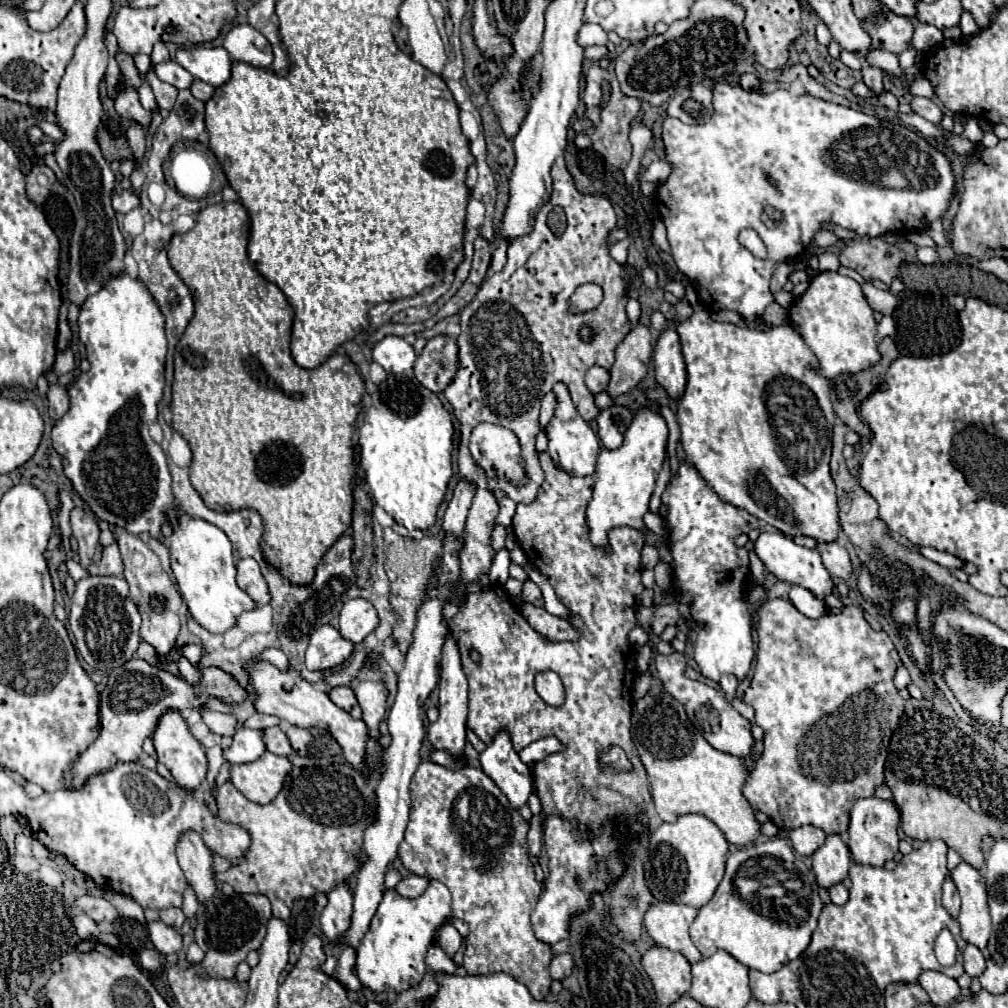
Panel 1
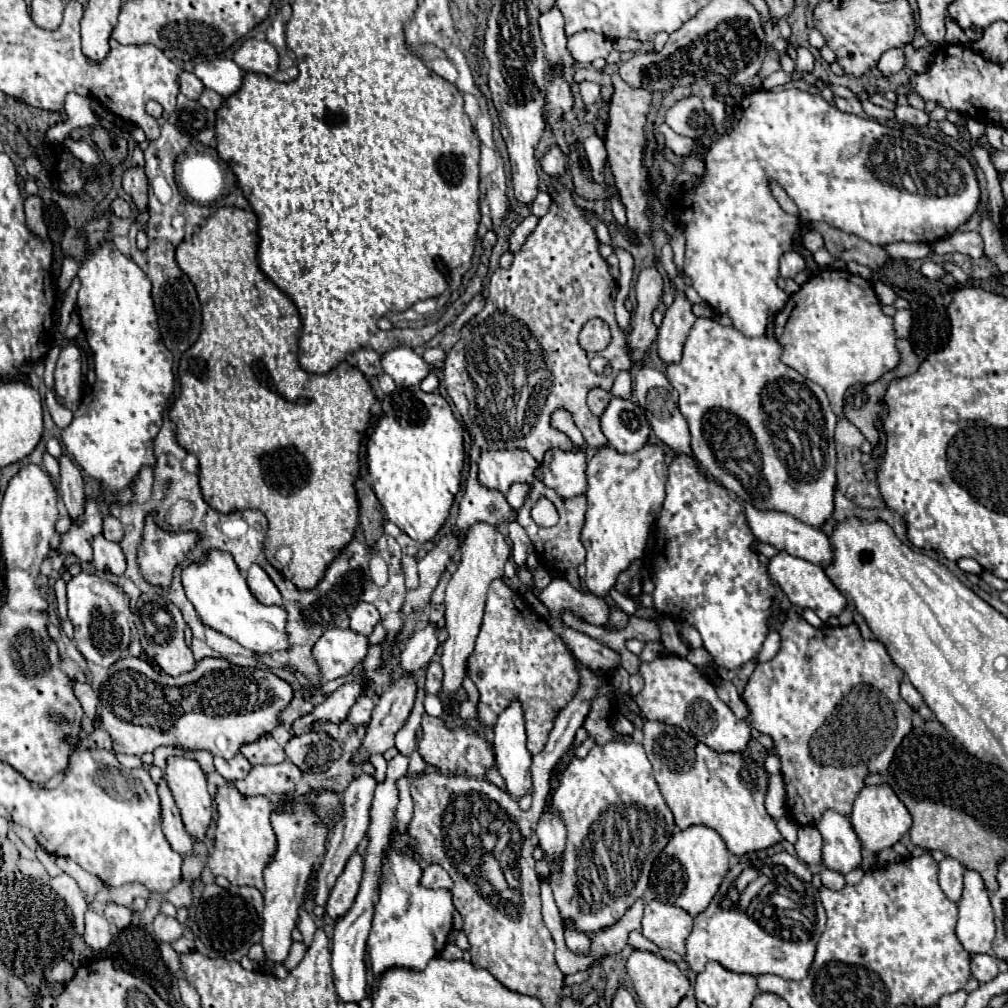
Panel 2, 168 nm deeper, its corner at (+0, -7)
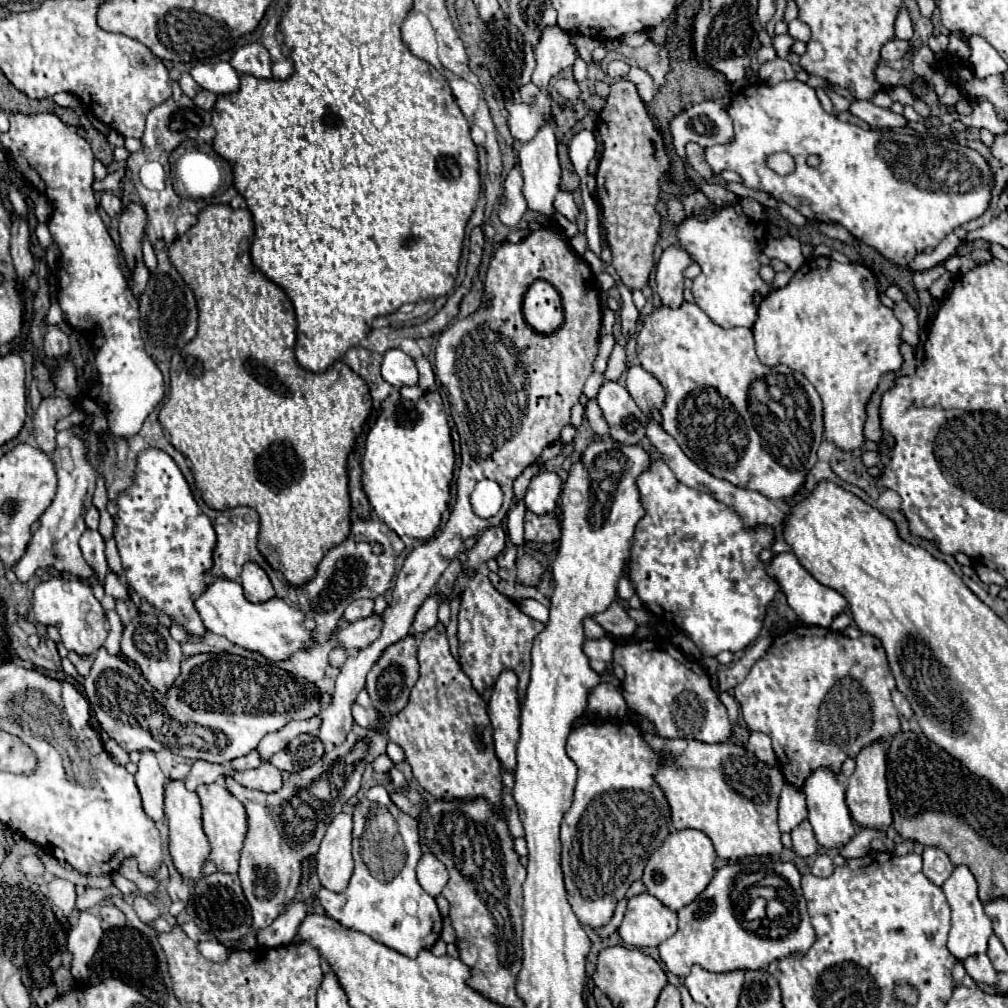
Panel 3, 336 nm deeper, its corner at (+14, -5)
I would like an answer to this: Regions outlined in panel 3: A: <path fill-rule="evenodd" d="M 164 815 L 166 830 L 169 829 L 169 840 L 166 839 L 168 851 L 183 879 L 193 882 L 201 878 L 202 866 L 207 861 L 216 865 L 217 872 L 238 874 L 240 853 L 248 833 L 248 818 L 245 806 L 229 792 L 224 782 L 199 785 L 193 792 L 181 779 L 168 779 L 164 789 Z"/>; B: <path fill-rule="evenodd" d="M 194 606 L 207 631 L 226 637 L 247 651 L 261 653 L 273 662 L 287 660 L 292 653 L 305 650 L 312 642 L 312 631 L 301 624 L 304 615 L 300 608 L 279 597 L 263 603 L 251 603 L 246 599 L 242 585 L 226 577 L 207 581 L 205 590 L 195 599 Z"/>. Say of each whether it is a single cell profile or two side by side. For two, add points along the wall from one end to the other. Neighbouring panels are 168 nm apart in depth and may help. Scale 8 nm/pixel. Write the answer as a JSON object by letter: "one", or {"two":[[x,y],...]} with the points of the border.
{"A":{"two":[[196,792],[201,806],[202,830],[209,846],[208,860]]},"B":"one"}

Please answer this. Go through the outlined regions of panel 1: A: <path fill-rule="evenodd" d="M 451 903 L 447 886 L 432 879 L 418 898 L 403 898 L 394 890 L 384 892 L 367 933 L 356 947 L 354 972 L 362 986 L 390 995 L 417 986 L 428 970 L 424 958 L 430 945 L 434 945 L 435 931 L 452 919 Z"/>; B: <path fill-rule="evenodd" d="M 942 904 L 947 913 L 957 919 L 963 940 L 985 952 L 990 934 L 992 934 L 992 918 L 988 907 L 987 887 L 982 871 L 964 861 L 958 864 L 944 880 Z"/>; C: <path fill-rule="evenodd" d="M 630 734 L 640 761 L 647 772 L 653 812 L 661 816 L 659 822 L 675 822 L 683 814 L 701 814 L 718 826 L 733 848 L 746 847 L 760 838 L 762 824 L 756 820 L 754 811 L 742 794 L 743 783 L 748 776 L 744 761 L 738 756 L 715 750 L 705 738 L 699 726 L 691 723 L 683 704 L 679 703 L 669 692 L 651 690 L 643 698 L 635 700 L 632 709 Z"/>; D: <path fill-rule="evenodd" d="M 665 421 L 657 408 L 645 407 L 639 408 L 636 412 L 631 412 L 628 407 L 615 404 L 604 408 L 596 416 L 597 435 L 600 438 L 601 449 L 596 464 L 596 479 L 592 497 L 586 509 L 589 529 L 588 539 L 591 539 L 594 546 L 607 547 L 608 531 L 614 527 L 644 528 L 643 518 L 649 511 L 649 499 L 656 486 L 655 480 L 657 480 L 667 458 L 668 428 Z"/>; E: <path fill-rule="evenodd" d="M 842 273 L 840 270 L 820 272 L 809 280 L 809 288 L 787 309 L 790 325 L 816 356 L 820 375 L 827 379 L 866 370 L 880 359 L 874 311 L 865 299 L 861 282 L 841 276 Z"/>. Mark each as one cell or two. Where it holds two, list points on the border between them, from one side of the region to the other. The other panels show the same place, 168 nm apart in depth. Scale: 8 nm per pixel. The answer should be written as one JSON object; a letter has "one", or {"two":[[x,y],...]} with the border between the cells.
{"A":"one","B":{"two":[[949,874],[960,900],[956,918]]},"C":"one","D":{"two":[[634,412],[633,418],[623,431],[620,445],[614,449],[601,447]]},"E":"one"}

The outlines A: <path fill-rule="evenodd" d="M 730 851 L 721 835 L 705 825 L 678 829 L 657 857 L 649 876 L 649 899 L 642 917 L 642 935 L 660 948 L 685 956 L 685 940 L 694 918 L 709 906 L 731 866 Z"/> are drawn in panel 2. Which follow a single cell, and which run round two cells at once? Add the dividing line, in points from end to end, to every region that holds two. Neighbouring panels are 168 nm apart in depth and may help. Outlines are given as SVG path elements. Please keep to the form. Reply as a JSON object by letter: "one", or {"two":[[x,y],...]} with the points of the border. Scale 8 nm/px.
{"A":{"two":[[649,899],[661,900],[679,906],[693,918]]}}

